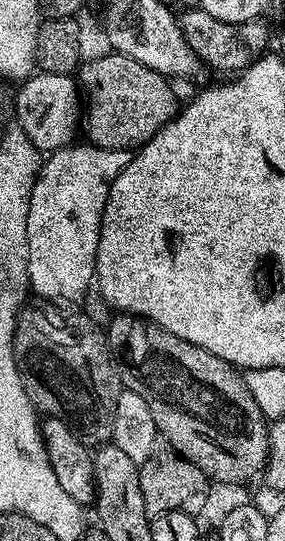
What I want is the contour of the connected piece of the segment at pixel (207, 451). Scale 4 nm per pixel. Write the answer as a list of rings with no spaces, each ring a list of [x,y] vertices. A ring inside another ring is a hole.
[[[117,313],[107,326],[109,349],[117,364],[117,373],[128,390],[139,393],[155,417],[157,434],[170,448],[191,461],[214,484],[245,483],[262,474],[269,462],[269,423],[244,383],[244,374],[232,363],[167,333],[158,323],[139,315]]]

